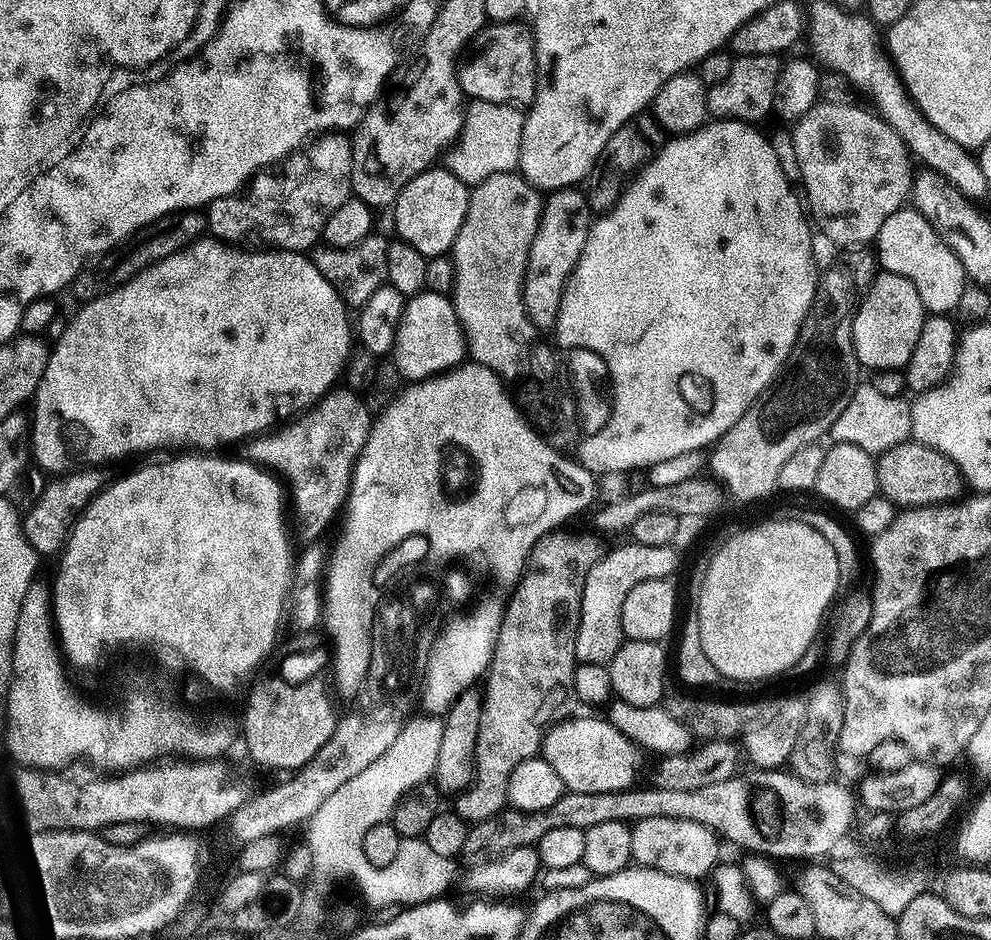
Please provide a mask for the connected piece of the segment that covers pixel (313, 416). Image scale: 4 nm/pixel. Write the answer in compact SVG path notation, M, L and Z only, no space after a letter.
M337 386L332 391L312 405L306 412L281 423L275 430L257 436L247 445L247 455L261 465L284 471L287 485L290 487L290 498L296 502L296 512L300 515L300 528L308 536L320 536L328 528L328 523L340 507L345 507L349 493L352 490L352 471L356 459L360 456L362 446L366 446L368 435L372 429L373 413L368 413L364 405L365 397L359 392L352 391L347 386Z

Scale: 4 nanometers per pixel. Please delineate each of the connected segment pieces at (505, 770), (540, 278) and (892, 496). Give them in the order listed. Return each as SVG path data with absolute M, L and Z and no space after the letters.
M549 531L536 543L524 575L511 589L512 597L504 608L504 617L501 615L498 620L492 663L486 671L488 686L484 686L482 690L484 705L482 722L478 726L474 779L454 796L454 810L466 821L485 820L504 811L508 804L508 783L514 766L518 766L518 762L526 762L543 749L544 736L561 715L560 707L570 700L572 675L578 663L576 623L580 617L582 589L586 574L602 555L602 547L595 540L597 537L592 536Z
M579 187L556 188L549 196L547 193L524 275L524 309L537 330L555 329L564 287L574 266L578 266L578 258L582 258L588 229L593 223L594 213L589 210L584 193Z
M898 444L881 453L875 463L879 495L885 496L897 509L950 504L959 501L965 495L966 481L956 463L925 444Z

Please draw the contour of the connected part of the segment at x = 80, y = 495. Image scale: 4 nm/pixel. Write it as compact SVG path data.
M89 466L83 470L66 472L57 475L40 493L36 496L36 501L29 506L28 512L23 513L22 523L26 542L34 546L34 550L40 553L41 557L55 557L63 549L70 531L70 525L76 517L83 512L89 500L100 491L102 479L95 467Z

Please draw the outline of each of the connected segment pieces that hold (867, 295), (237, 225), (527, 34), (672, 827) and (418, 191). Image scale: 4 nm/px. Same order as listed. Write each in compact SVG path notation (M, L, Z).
M883 270L877 273L868 289L865 292L863 289L852 314L852 355L859 367L861 364L872 372L895 372L904 369L910 362L910 354L914 354L926 309L910 278Z
M324 134L291 152L279 164L257 172L240 191L207 205L208 232L233 246L267 246L281 252L307 253L321 243L326 218L351 195L352 141L344 134Z
M520 20L492 22L480 32L478 40L479 43L484 43L480 48L480 53L472 57L469 55L458 68L460 85L465 97L469 101L481 100L482 102L512 104L518 109L531 105L536 93L536 39L532 36L531 27Z
M642 818L631 825L630 850L632 859L641 868L653 868L671 876L699 881L716 867L720 856L720 844L716 833L698 822L686 818Z
M447 167L427 168L418 174L418 178L406 182L390 209L392 220L396 223L395 235L414 246L418 254L426 257L445 255L451 249L454 238L458 238L458 230L462 230L469 191L469 185L460 181Z

